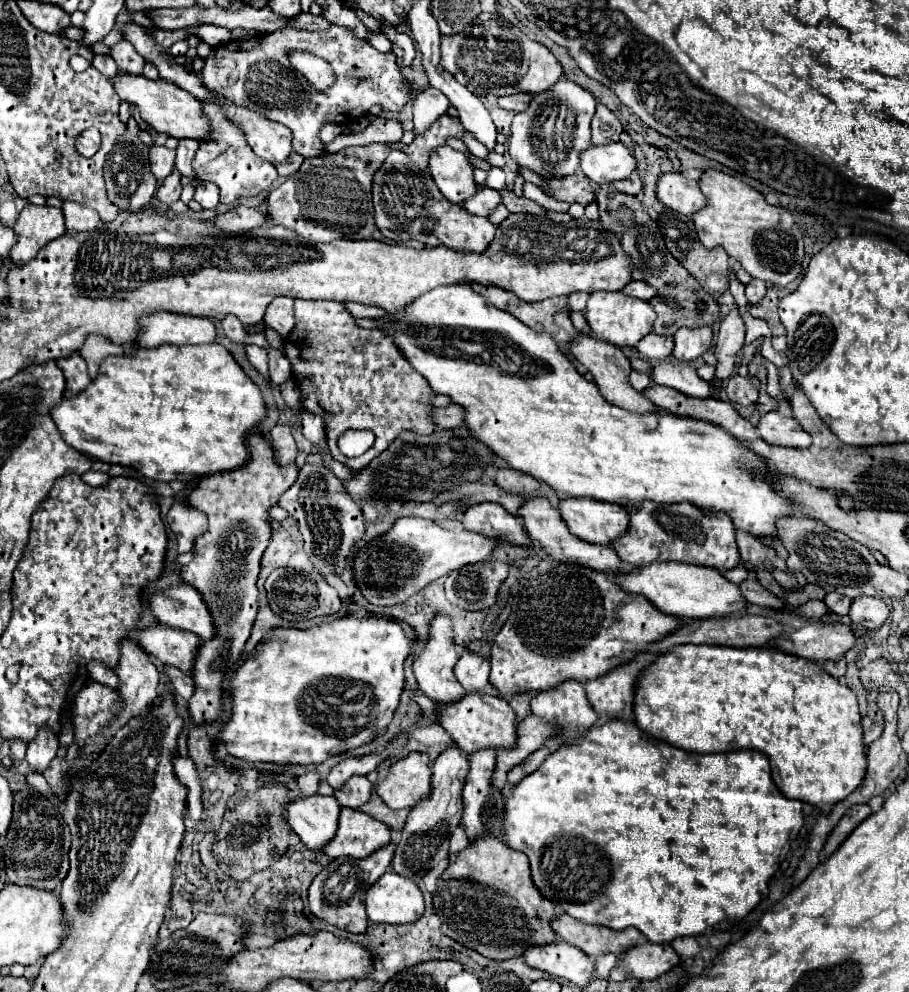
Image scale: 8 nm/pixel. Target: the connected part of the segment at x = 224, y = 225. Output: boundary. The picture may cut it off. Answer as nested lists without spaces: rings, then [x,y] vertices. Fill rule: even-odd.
[[[236,205],[224,213],[216,215],[216,229],[220,231],[228,231],[228,233],[242,233],[242,231],[250,231],[254,227],[260,227],[266,223],[266,211],[262,209],[254,209],[254,207],[246,207],[246,205]]]

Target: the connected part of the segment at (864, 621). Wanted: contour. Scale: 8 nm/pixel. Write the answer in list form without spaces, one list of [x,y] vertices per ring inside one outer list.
[[[872,597],[854,599],[850,605],[850,613],[848,613],[852,623],[856,623],[868,631],[876,631],[878,627],[882,627],[882,623],[888,619],[888,615],[890,615],[888,605],[880,599],[872,599]]]

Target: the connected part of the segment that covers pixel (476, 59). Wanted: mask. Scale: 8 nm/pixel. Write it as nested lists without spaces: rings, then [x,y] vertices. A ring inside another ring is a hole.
[[[480,13],[476,17],[476,23],[472,23],[470,29],[452,35],[452,37],[442,37],[442,47],[440,47],[440,65],[454,75],[458,83],[464,83],[470,87],[474,95],[512,95],[512,93],[544,93],[552,83],[556,83],[560,77],[564,77],[562,65],[556,61],[556,57],[538,41],[532,41],[524,31],[514,27],[510,21],[500,17],[498,13]],[[464,51],[464,69],[458,65],[458,59],[462,57]]]

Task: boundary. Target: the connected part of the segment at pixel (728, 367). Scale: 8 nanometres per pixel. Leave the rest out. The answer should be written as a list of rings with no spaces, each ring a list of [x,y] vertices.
[[[730,311],[722,323],[714,345],[716,355],[716,379],[728,379],[736,371],[738,353],[744,347],[744,321],[738,311]]]

